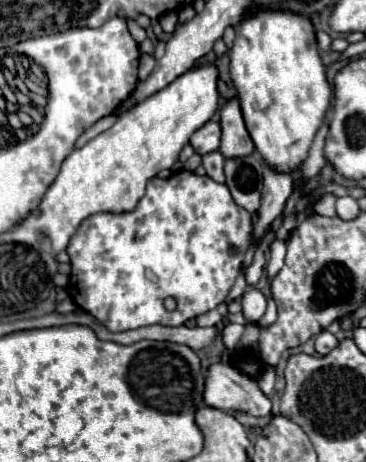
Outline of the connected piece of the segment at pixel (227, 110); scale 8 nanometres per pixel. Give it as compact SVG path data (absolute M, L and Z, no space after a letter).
M230 98L220 108L220 124L222 124L222 144L220 152L228 156L248 156L254 152L252 138L244 126L242 112L238 106L238 98Z

